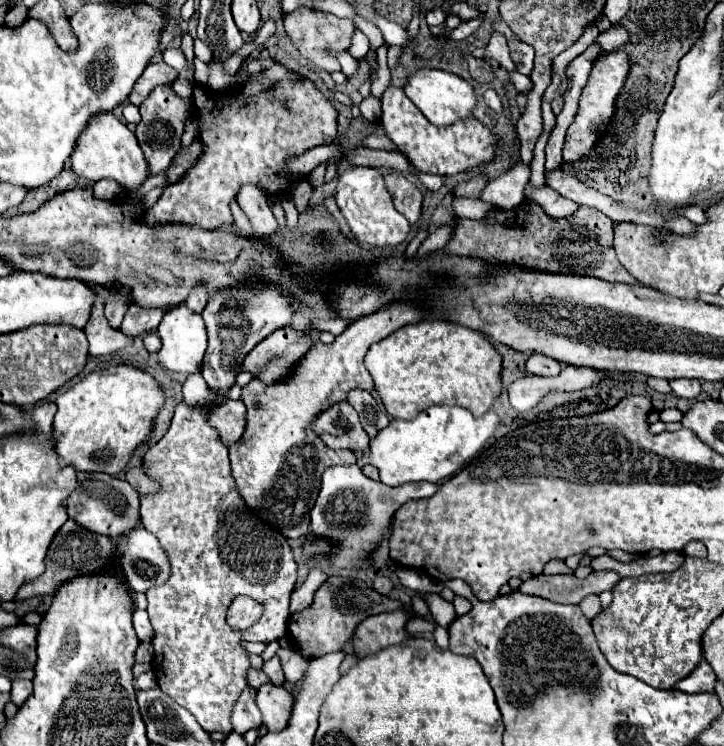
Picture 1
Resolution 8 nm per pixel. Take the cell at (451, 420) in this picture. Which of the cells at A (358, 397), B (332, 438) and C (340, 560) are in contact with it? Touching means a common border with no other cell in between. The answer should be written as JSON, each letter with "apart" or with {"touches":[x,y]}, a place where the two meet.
{"A":{"touches":[380,430]},"B":{"touches":[368,446]},"C":{"touches":[408,482]}}

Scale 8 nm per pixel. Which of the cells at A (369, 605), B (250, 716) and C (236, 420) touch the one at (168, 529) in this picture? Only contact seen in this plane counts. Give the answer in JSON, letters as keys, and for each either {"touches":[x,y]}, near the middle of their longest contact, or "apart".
{"A":{"touches":[285,624]},"B":{"touches":[232,707]},"C":{"touches":[214,430]}}

